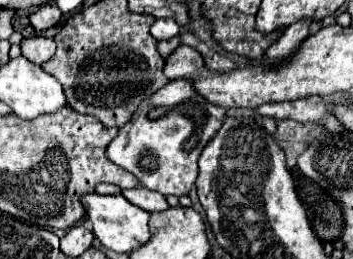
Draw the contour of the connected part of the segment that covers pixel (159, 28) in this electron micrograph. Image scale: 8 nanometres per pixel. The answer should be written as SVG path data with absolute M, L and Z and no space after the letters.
M155 19L155 23L151 25L151 35L161 41L161 39L171 39L175 35L181 33L181 27L177 25L175 19Z

